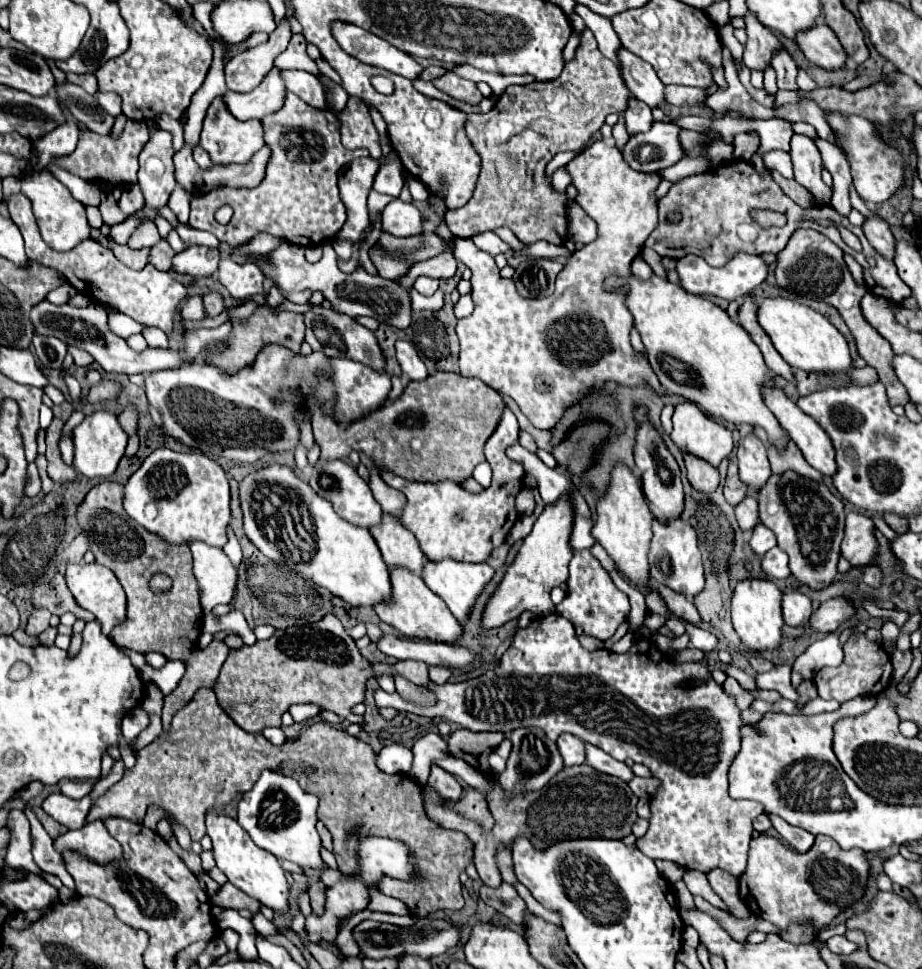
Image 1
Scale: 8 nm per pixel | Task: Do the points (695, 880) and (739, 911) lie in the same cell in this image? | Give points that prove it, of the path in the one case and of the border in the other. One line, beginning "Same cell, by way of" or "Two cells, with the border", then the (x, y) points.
Two cells, with the border (707, 875), (713, 892), (727, 905), (727, 910)

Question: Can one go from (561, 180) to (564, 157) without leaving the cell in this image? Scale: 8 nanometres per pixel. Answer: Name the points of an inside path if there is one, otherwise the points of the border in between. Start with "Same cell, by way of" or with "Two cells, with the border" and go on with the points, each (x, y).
Two cells, with the border (551, 182), (552, 175), (559, 168), (564, 167)

